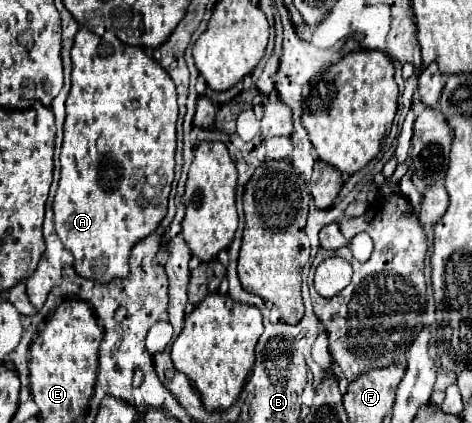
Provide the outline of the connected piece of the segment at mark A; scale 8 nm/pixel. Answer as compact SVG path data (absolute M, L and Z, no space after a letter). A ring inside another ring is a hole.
M80 29L76 33L74 39L74 47L72 47L72 89L70 95L66 99L66 123L64 123L64 143L62 143L62 153L60 153L60 181L58 181L58 191L52 203L54 209L54 227L56 227L56 235L60 237L64 249L68 249L74 257L74 271L80 277L98 281L98 283L110 283L114 279L126 279L130 277L130 269L128 269L128 259L130 259L130 251L132 247L144 239L146 235L150 235L152 231L156 231L156 227L160 225L160 221L166 217L168 211L168 195L172 189L172 181L174 181L174 151L176 151L176 117L178 117L178 103L176 103L176 91L174 91L174 83L170 79L170 75L166 75L166 71L162 71L162 67L158 67L158 63L154 63L154 59L150 55L146 55L144 47L130 47L126 43L122 43L120 39L114 39L114 35L94 35L88 29Z

